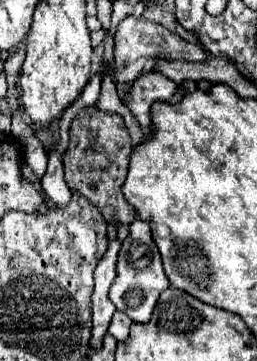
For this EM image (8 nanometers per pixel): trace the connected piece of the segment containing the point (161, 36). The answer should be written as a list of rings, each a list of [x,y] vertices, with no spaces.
[[[127,16],[119,26],[117,26],[117,32],[115,32],[115,50],[113,50],[113,62],[107,64],[107,62],[101,62],[99,66],[99,74],[103,76],[107,70],[111,70],[111,76],[113,76],[113,82],[117,84],[117,92],[119,92],[119,98],[125,102],[127,98],[127,92],[131,90],[133,82],[145,74],[145,72],[153,72],[155,70],[155,64],[157,60],[167,60],[167,62],[173,62],[173,60],[185,60],[185,62],[203,62],[205,60],[205,50],[199,46],[199,44],[189,44],[185,42],[183,38],[179,38],[177,34],[171,34],[167,28],[163,28],[161,24],[155,24],[155,22],[149,22],[145,18],[133,18],[133,16]]]

